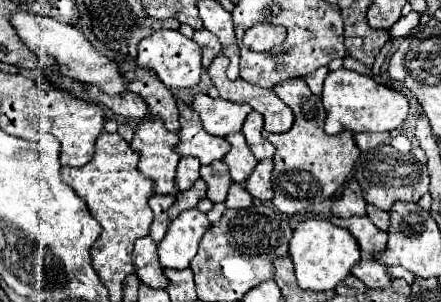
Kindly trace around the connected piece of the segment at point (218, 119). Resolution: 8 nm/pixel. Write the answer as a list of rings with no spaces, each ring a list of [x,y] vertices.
[[[197,94],[193,98],[193,110],[199,112],[205,132],[219,138],[239,132],[251,112],[247,104],[235,104],[221,98],[211,98],[207,94]]]

